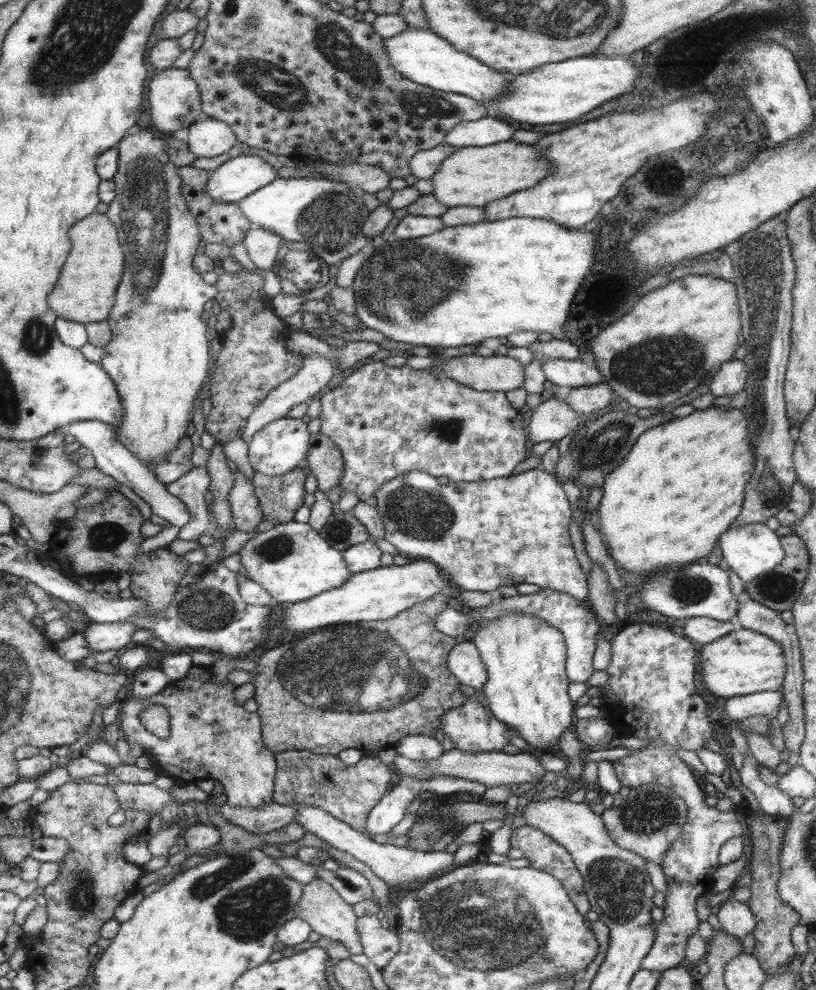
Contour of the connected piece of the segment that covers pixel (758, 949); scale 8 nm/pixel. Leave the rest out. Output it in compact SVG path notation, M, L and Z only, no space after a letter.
M756 815L751 819L749 837L746 839L748 854L746 870L751 873L751 885L749 886L751 897L747 906L755 918L755 927L752 932L755 944L751 954L758 959L765 972L777 970L793 960L795 950L791 948L791 942L789 942L789 930L793 924L800 923L799 914L781 900L777 890L778 880L782 874L783 838L787 825L789 825L789 817Z

